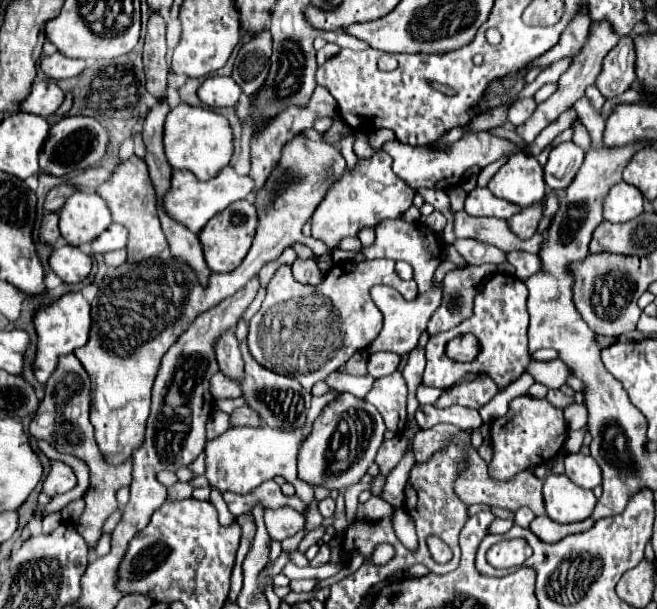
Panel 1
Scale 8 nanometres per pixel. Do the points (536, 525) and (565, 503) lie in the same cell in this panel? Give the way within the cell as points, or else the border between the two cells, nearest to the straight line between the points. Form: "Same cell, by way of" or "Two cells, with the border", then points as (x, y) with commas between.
Two cells, with the border (546, 515), (550, 516), (551, 520), (559, 522), (559, 524), (570, 524), (580, 522), (591, 517)

